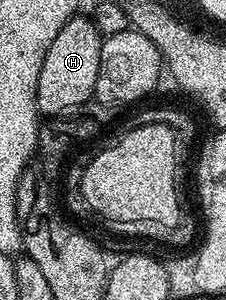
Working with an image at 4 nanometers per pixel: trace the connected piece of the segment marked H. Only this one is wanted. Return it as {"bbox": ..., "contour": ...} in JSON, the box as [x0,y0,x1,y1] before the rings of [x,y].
{"bbox":[36,16,102,116],"contour":[[[77,16],[69,20],[62,27],[62,32],[58,32],[58,36],[54,36],[54,44],[50,44],[50,52],[46,52],[46,60],[42,60],[42,72],[38,72],[38,88],[36,89],[36,108],[41,115],[47,116],[47,114],[60,114],[56,116],[64,116],[67,110],[76,110],[83,102],[92,102],[96,85],[98,84],[98,64],[102,60],[102,35],[99,28],[96,26],[95,21],[91,17],[83,18],[83,16]]]}

